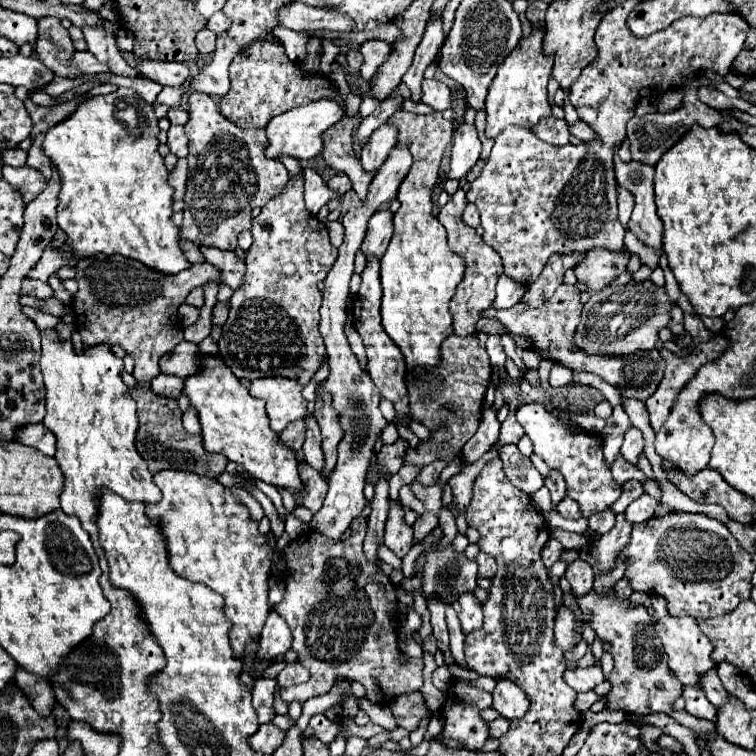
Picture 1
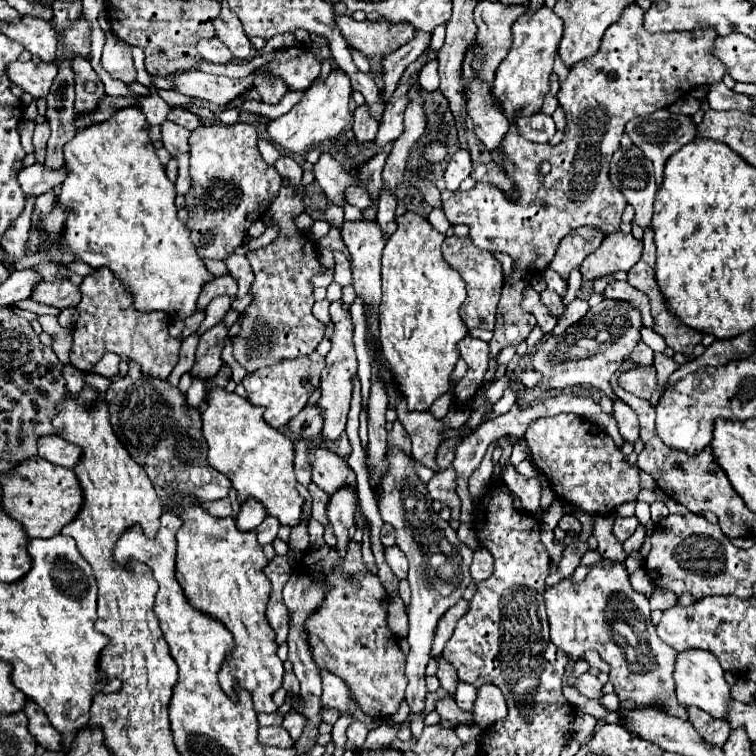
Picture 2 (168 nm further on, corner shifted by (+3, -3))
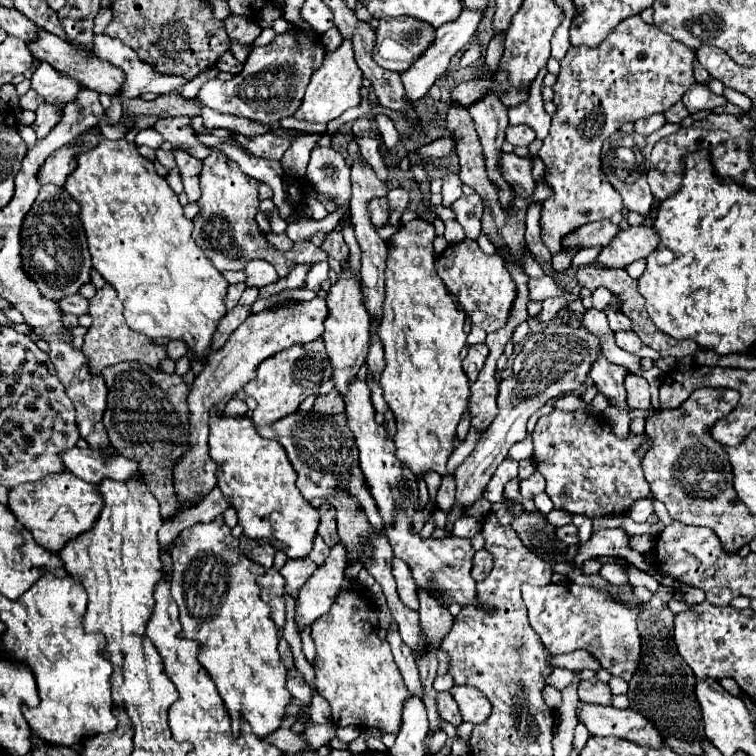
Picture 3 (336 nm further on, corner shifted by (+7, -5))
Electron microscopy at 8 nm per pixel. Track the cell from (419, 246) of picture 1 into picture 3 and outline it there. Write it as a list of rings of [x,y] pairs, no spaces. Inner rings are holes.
[[[413,219],[409,223],[399,225],[397,233],[389,239],[389,257],[385,267],[385,303],[383,303],[383,319],[379,325],[379,337],[385,349],[385,371],[381,373],[381,389],[389,409],[395,415],[397,431],[395,431],[395,445],[397,445],[397,459],[405,461],[417,477],[425,471],[433,469],[439,475],[445,475],[447,459],[453,453],[453,437],[455,427],[467,409],[469,401],[469,379],[461,369],[459,353],[467,345],[465,333],[465,313],[457,309],[449,289],[437,277],[435,271],[435,251],[433,251],[435,227],[423,219]]]

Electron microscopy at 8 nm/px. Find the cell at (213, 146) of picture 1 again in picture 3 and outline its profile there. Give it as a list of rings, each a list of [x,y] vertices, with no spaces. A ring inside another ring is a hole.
[[[211,149],[209,157],[203,159],[199,181],[201,181],[201,197],[197,201],[199,215],[195,215],[195,219],[193,219],[193,223],[195,223],[193,239],[205,251],[205,255],[211,259],[215,269],[241,271],[245,267],[245,261],[265,259],[277,269],[279,277],[285,277],[289,273],[289,265],[293,261],[317,263],[317,261],[329,259],[329,255],[321,247],[315,247],[311,241],[299,241],[299,243],[295,243],[295,247],[291,251],[285,251],[285,253],[277,251],[275,247],[271,247],[265,241],[265,235],[261,233],[261,229],[255,223],[255,215],[259,213],[259,203],[261,203],[259,201],[261,181],[245,175],[241,171],[241,167],[235,161],[231,161],[223,151]]]

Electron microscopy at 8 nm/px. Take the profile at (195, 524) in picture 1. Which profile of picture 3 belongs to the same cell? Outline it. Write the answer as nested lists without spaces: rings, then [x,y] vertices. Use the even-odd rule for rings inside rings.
[[[217,517],[209,525],[193,525],[177,535],[175,547],[171,549],[173,559],[173,583],[171,595],[179,607],[179,619],[183,625],[181,637],[195,639],[203,643],[199,661],[205,665],[207,673],[217,685],[221,699],[231,715],[231,731],[233,735],[239,733],[239,715],[243,715],[257,737],[265,737],[279,727],[281,717],[285,717],[285,707],[291,703],[291,693],[285,687],[287,669],[281,665],[277,653],[277,627],[269,621],[269,605],[259,597],[259,583],[257,577],[265,575],[265,569],[247,559],[239,547],[237,539],[231,535],[231,529],[223,525],[223,519]]]

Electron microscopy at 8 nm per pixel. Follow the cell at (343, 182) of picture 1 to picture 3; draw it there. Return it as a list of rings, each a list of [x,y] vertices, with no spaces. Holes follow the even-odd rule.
[[[371,199],[367,203],[367,209],[369,209],[369,215],[371,215],[371,221],[373,225],[385,225],[387,223],[387,217],[389,217],[389,207],[387,207],[387,201],[385,199]]]

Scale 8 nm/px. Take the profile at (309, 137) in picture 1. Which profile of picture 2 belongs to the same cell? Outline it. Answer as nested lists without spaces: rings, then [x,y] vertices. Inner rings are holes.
[[[339,67],[333,69],[327,75],[327,79],[313,81],[313,85],[305,91],[301,101],[289,113],[269,123],[267,131],[271,141],[277,143],[283,151],[307,153],[309,147],[315,147],[329,137],[337,137],[341,131],[347,131],[351,127],[351,111],[349,111],[351,93],[353,87],[349,83],[349,77]]]

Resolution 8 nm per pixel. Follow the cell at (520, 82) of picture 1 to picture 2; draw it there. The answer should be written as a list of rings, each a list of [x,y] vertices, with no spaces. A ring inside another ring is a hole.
[[[541,7],[539,11],[527,11],[513,23],[513,45],[507,57],[501,61],[493,81],[493,97],[497,97],[503,105],[503,113],[507,119],[519,115],[535,115],[543,105],[543,97],[549,91],[549,75],[553,71],[553,57],[559,47],[563,35],[561,19],[549,9]]]

